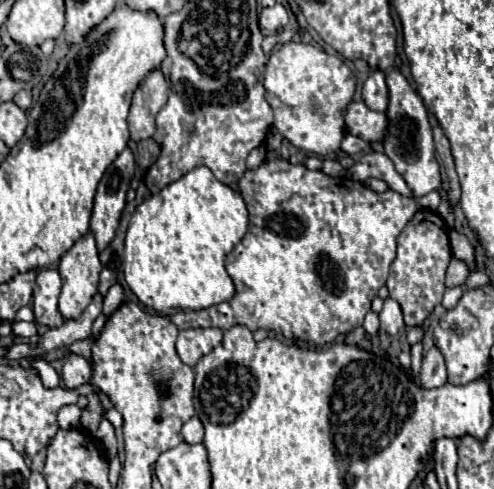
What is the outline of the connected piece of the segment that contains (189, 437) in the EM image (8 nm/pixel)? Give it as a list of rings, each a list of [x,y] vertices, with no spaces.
[[[192,416],[184,426],[182,426],[182,436],[188,444],[198,444],[204,438],[204,426],[198,416]]]

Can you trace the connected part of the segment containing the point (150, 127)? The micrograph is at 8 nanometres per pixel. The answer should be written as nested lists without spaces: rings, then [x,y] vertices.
[[[160,70],[150,72],[138,86],[128,116],[130,138],[134,142],[152,138],[156,132],[156,114],[168,100],[168,82]]]

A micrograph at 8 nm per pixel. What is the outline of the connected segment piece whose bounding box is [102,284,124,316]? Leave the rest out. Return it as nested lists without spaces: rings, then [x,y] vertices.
[[[116,284],[116,286],[112,286],[112,292],[108,292],[108,296],[104,298],[104,310],[102,312],[106,316],[110,316],[122,302],[124,302],[124,290],[120,284]]]

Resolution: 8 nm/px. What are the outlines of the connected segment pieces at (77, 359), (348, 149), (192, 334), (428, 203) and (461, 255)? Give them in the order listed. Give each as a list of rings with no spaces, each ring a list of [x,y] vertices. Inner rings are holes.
[[[70,352],[62,366],[62,380],[68,388],[78,388],[90,382],[90,364],[82,356]]]
[[[346,132],[344,140],[342,140],[342,150],[344,150],[346,154],[350,154],[350,156],[356,156],[358,152],[364,150],[364,142],[362,142],[360,138],[356,138],[356,136],[352,136],[352,134]]]
[[[190,328],[178,334],[176,350],[184,364],[194,366],[200,360],[200,356],[212,352],[212,348],[220,344],[220,340],[222,340],[220,328]]]
[[[434,190],[434,192],[418,198],[418,204],[420,204],[420,208],[424,208],[424,210],[436,212],[436,210],[438,210],[438,204],[440,204],[440,196],[438,196],[438,192]]]
[[[450,230],[450,244],[452,244],[452,254],[456,260],[462,260],[470,270],[476,270],[476,256],[474,256],[474,246],[472,242],[460,234],[458,230]]]

